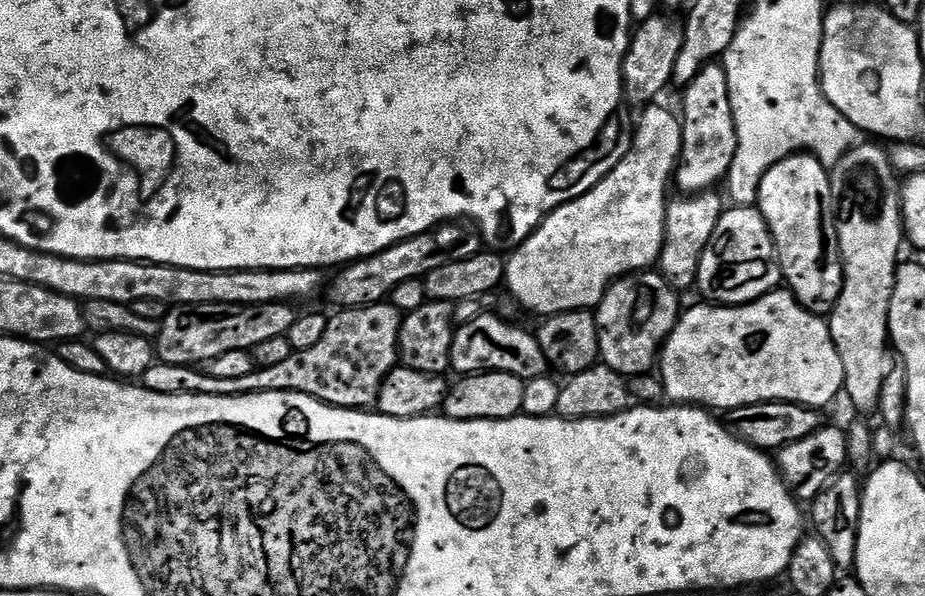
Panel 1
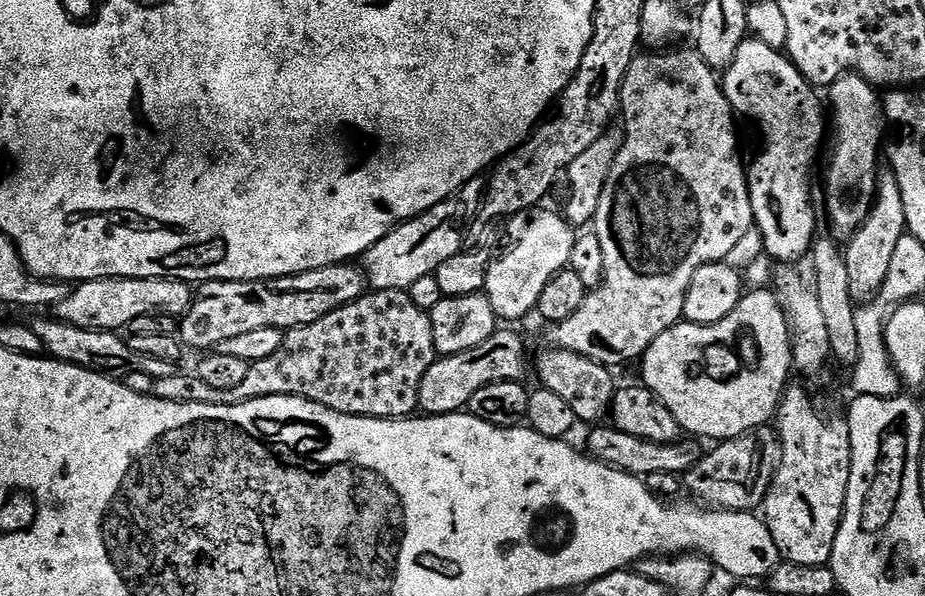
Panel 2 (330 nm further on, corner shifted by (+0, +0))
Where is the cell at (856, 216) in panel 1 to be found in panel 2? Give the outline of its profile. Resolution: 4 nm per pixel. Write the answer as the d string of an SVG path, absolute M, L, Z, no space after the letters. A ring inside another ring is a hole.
M847 72L842 78L838 78L827 89L828 100L832 103L832 112L830 108L830 144L832 140L832 157L828 160L828 173L824 176L824 204L828 207L828 224L837 232L837 237L851 238L864 225L866 218L870 214L872 204L876 201L876 185L878 183L878 171L876 172L876 147L886 140L886 121L882 107L882 96L879 91L866 79L858 75L857 72Z

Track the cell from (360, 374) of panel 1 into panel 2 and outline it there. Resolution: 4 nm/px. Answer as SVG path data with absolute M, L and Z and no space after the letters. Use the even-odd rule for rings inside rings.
M372 290L357 300L351 300L346 306L326 314L326 318L318 318L318 322L287 329L278 351L270 354L270 358L262 358L262 362L250 364L250 374L246 374L242 386L237 386L234 390L213 390L194 374L188 373L187 376L184 370L177 370L170 378L157 380L152 395L160 400L179 404L225 404L226 406L267 396L297 396L340 412L343 416L398 420L417 415L422 378L426 378L426 370L430 370L430 366L437 358L431 315L414 303L414 298L410 298L407 290L403 292Z

